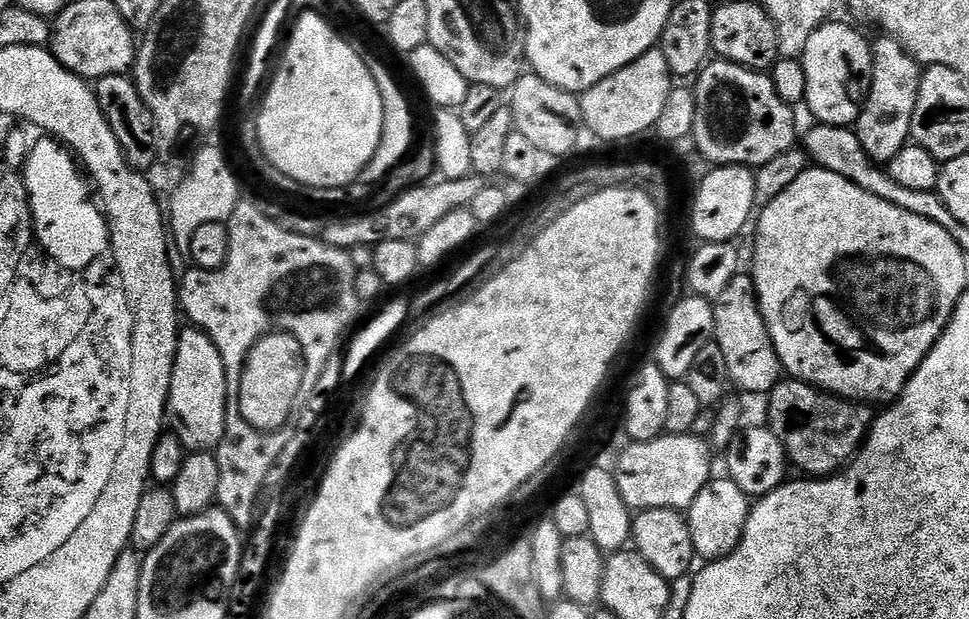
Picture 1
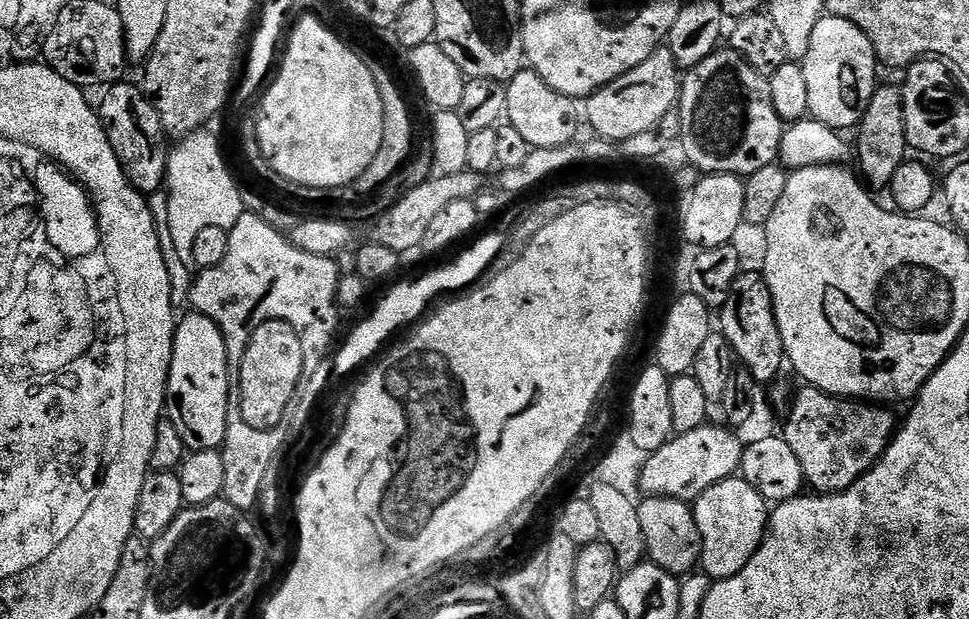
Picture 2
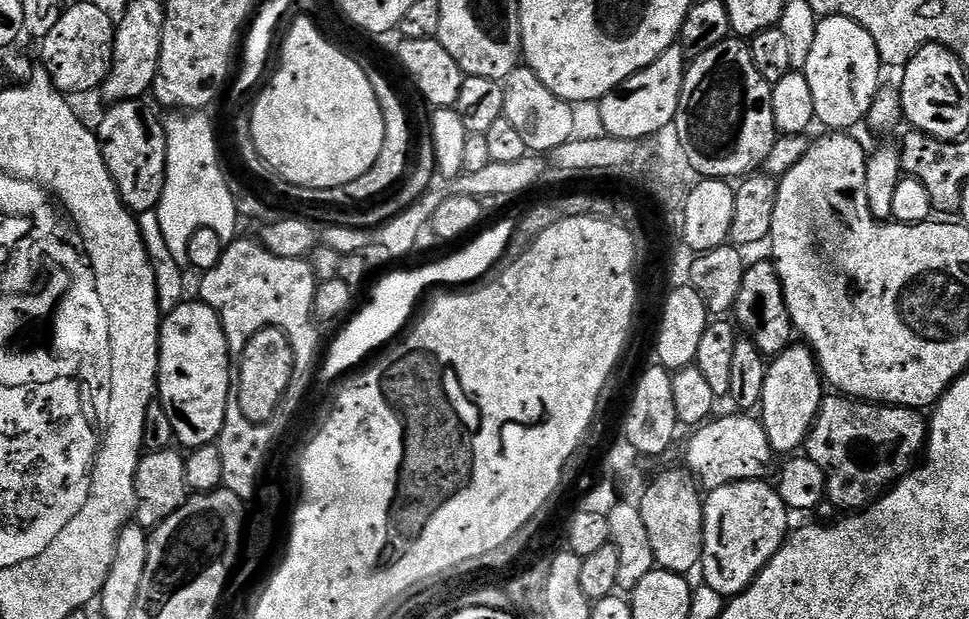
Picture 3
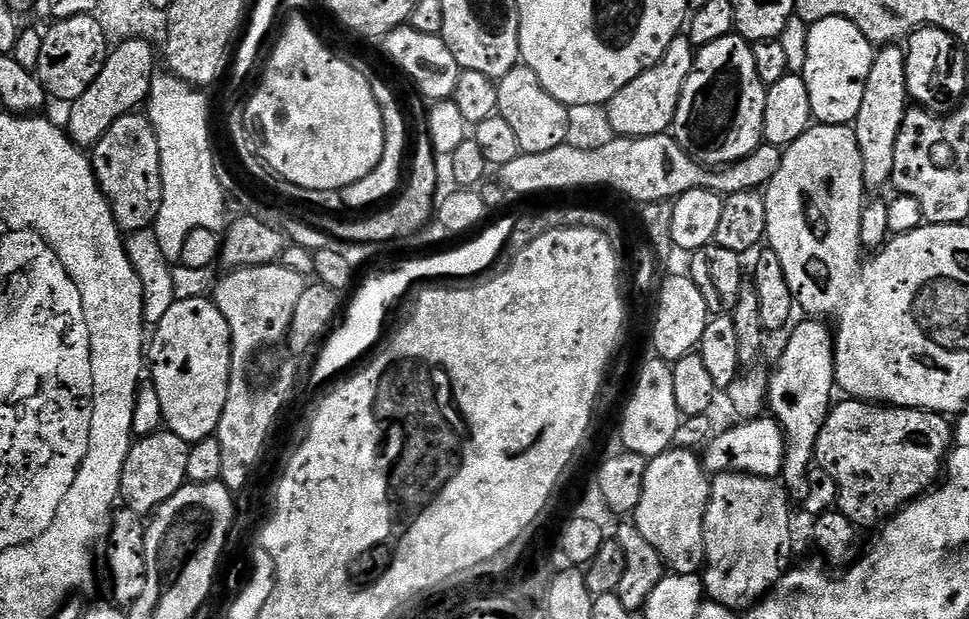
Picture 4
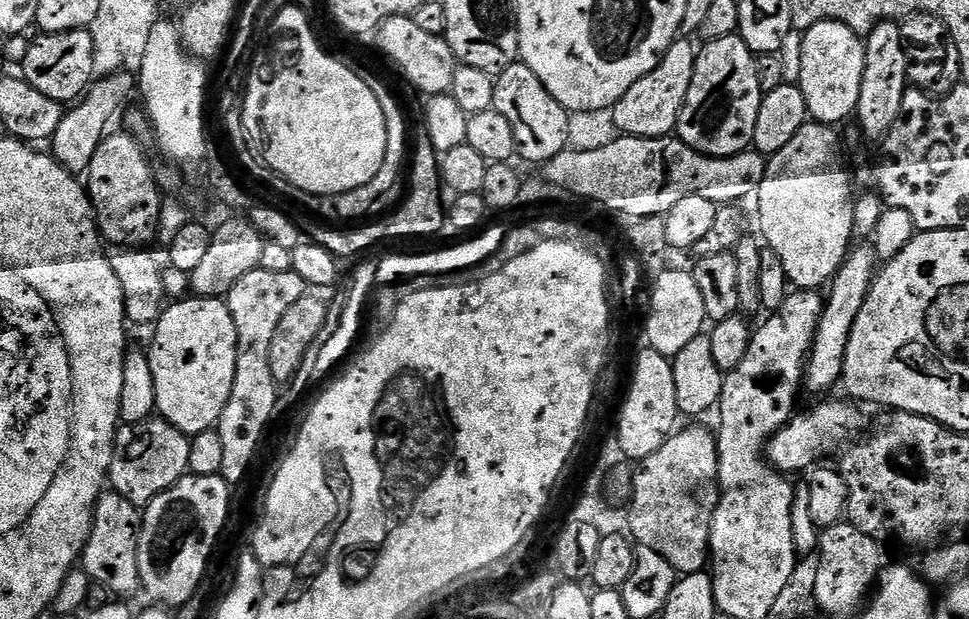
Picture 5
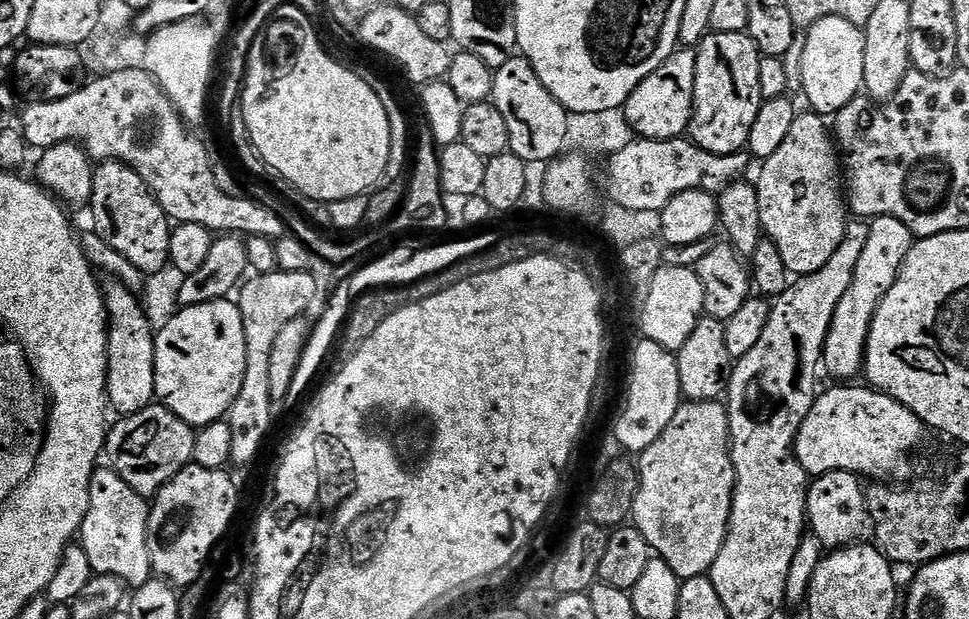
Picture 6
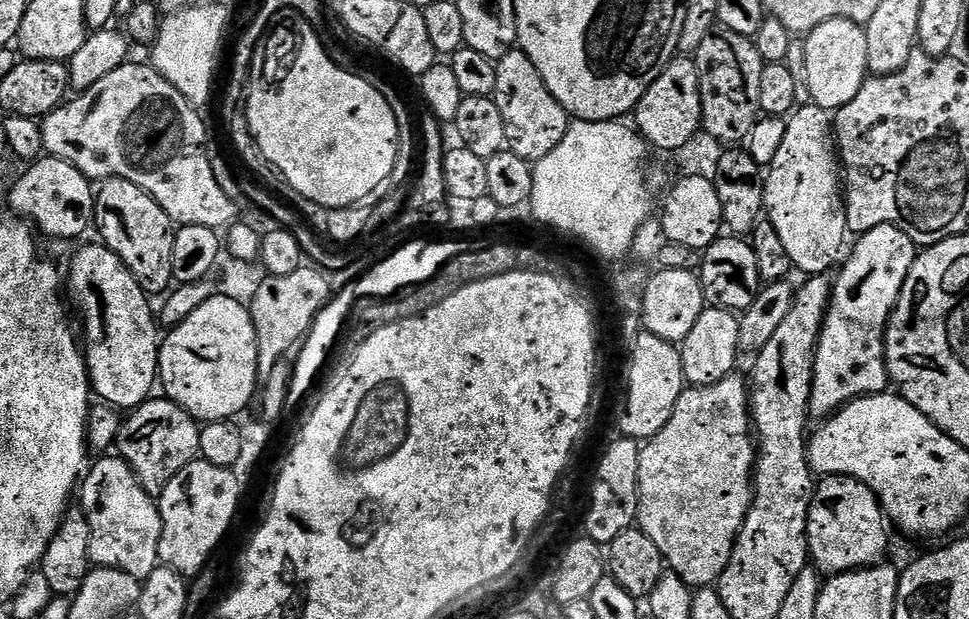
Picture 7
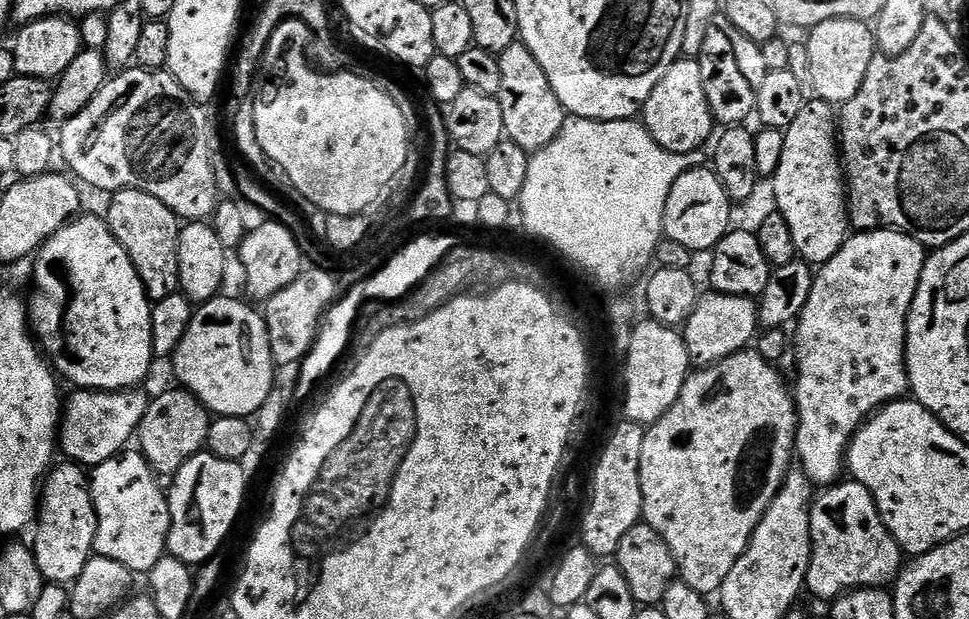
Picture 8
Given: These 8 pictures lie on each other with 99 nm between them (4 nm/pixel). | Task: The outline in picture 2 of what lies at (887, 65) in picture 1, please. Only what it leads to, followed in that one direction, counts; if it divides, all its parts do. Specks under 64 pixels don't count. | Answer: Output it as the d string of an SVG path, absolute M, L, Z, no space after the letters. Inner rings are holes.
M877 87L866 106L864 116L860 119L856 134L854 156L857 161L860 159L858 172L863 183L873 189L887 189L894 178L894 170L898 170L898 166L904 164L910 152L904 129L904 98L899 87Z

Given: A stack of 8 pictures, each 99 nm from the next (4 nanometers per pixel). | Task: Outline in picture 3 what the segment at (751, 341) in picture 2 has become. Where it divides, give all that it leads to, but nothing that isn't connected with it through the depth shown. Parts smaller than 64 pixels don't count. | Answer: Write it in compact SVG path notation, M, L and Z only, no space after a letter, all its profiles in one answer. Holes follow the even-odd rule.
M765 258L765 260L758 261L757 264L749 263L745 267L742 287L738 289L734 320L751 337L753 343L757 346L757 350L765 358L773 358L779 355L793 343L794 329L790 310L786 310L784 287L780 281L776 265L771 259Z

